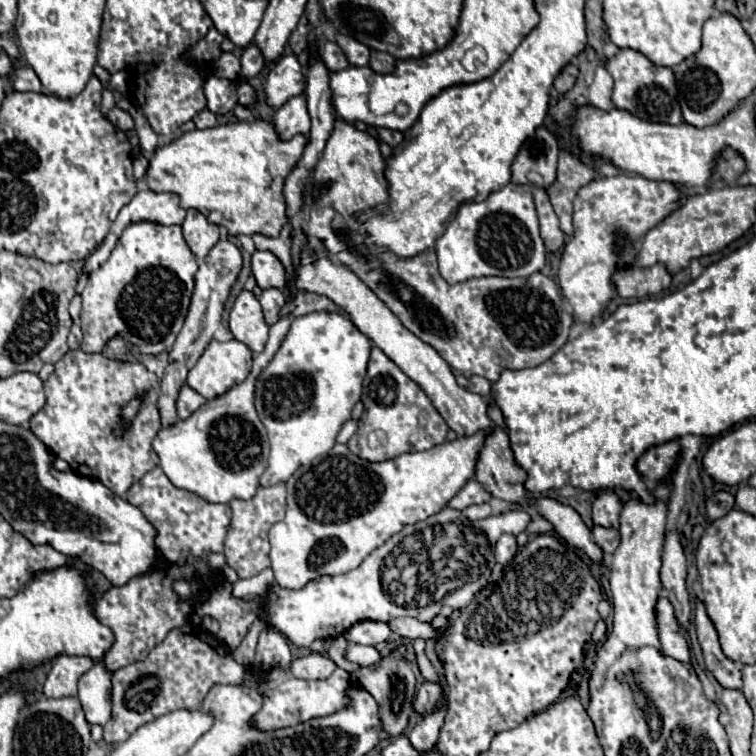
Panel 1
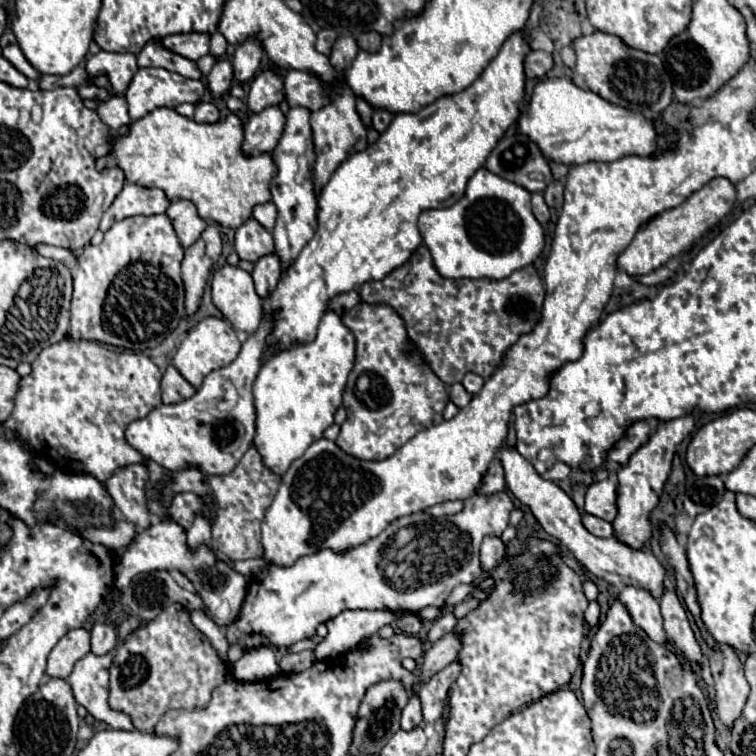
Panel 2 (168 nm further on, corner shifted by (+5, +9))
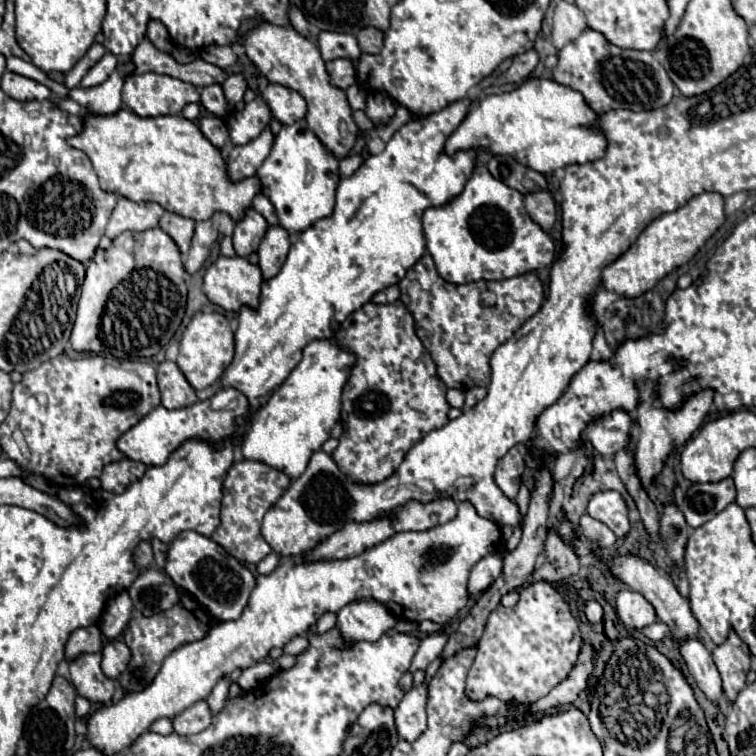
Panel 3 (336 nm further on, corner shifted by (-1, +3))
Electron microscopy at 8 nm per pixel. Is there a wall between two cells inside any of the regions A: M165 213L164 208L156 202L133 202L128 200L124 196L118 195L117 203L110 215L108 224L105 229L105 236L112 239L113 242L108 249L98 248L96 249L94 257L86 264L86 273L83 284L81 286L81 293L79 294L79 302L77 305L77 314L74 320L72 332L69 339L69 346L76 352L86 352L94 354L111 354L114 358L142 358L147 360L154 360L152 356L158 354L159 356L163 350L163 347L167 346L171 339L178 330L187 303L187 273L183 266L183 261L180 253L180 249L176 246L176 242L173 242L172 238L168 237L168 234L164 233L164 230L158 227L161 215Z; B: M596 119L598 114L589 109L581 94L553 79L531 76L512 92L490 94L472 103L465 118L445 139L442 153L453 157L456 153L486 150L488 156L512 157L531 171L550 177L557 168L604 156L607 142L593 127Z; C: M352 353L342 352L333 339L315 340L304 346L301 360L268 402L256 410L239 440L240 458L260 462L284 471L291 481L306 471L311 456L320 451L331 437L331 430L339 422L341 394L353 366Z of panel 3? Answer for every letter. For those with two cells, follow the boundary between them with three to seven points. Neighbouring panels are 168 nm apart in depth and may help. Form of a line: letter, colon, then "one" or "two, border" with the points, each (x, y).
A: two, border (157, 227), (144, 229), (139, 232), (127, 230), (112, 239)
B: one
C: one

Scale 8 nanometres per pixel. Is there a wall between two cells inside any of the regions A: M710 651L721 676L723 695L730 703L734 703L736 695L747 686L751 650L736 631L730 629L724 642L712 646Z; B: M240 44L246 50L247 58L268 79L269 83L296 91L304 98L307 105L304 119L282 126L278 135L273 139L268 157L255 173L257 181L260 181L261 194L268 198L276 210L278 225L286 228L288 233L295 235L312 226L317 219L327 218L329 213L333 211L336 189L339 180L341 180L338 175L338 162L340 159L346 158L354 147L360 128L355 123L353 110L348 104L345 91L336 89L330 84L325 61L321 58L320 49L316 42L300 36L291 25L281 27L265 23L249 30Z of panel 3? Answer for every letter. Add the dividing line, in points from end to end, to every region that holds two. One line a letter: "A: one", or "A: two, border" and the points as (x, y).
A: one
B: two, border (302, 119), (321, 143), (339, 159)

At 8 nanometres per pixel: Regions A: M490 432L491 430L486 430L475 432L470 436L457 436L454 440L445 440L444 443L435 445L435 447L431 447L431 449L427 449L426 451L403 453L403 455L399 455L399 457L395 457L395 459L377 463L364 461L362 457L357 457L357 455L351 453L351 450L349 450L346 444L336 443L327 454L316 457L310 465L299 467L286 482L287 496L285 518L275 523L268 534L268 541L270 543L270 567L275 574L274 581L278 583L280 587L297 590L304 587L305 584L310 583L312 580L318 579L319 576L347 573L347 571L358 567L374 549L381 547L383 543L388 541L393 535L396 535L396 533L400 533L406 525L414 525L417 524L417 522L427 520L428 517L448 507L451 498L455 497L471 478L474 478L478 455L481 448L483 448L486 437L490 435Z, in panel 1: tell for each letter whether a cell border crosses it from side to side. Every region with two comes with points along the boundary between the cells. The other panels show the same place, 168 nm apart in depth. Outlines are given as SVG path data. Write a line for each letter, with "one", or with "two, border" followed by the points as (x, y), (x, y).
A: one

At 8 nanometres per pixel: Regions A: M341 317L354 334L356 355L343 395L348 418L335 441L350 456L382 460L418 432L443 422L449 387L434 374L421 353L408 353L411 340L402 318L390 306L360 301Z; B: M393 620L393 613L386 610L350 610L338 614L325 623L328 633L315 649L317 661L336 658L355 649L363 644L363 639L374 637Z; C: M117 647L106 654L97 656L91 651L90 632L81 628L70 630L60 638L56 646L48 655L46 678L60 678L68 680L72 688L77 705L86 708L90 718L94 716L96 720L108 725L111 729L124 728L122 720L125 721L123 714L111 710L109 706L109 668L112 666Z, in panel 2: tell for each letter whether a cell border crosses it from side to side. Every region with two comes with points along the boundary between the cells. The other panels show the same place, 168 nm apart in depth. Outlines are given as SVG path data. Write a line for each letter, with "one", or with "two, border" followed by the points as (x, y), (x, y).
A: one
B: one
C: two, border (90, 652), (86, 653), (73, 666), (68, 679)

